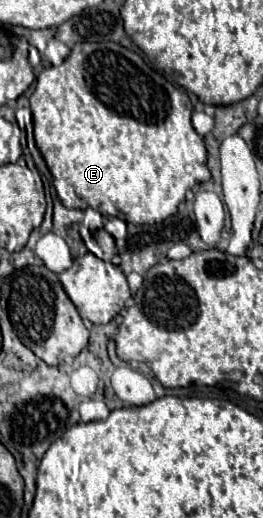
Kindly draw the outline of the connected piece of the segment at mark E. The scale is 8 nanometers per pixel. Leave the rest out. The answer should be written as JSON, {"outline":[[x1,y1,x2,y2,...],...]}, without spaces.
{"outline":[[81,42,81,44,75,44,69,58,61,66,45,68,37,76,37,86,35,86,29,102,31,102,31,112,33,112,33,126,35,126,33,132,35,132,37,148,47,162,47,168,49,168,53,179,53,186,65,208,79,208,79,210,93,208,93,210,99,210,103,216,121,218,127,224,157,224,157,222,161,222,161,220,165,220,177,212,177,206,185,198,187,190,191,190,195,184,207,182,211,178,211,172,207,168,207,150,205,150,203,138,195,132,195,128,191,124,193,106,189,102,187,92,183,88,173,86,159,72,155,72,151,66,147,66,139,54,119,46,115,42]]}

